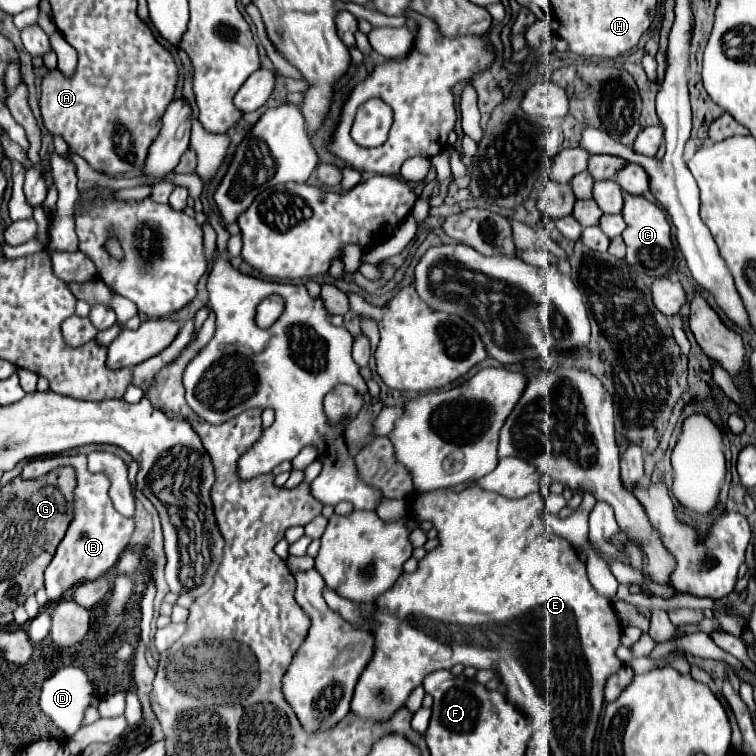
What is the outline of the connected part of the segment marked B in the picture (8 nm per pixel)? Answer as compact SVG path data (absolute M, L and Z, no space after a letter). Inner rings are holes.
M83 454L77 456L53 456L53 458L37 458L23 466L23 470L55 470L61 466L73 466L77 470L77 490L75 490L75 518L57 548L51 566L45 570L45 590L49 600L59 600L69 588L83 580L95 580L103 576L115 562L119 560L121 552L127 548L133 532L135 520L119 514L113 508L109 498L111 482L105 474L91 474L87 470L87 458Z

